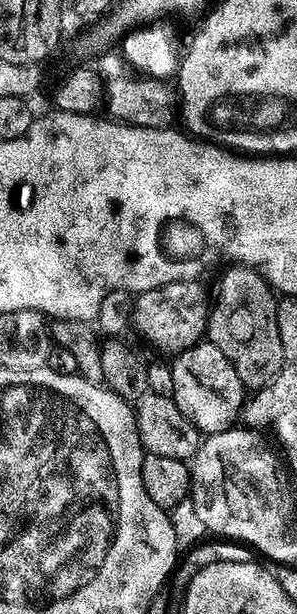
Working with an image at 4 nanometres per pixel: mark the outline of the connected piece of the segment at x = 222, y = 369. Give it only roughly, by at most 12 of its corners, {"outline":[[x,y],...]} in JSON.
{"outline":[[209,340],[174,355],[170,397],[204,435],[240,421],[245,387]]}

